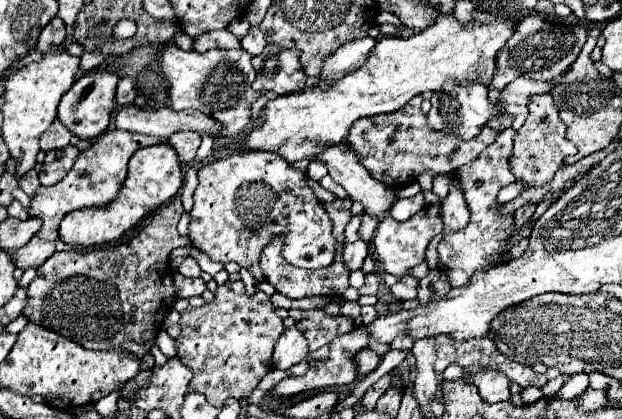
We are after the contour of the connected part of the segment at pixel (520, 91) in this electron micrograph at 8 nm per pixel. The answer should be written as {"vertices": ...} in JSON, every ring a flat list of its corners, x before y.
{"vertices":[[518,77,512,83,508,83,502,91,500,91,500,105,508,105,508,103,520,103,526,105,528,97,532,93,550,93,550,85,544,81,534,81,534,79,526,79,526,77]]}

